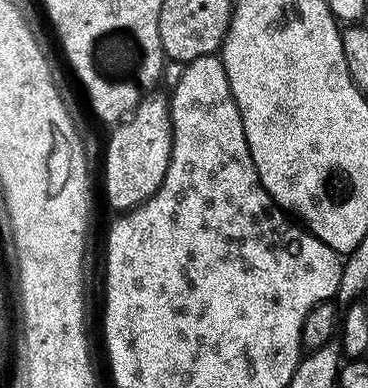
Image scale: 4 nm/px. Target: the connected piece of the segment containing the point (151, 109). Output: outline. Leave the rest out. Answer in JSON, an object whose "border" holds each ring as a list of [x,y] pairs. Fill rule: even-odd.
{"border":[[[147,94],[143,96],[132,115],[113,129],[110,141],[104,144],[106,160],[106,200],[119,213],[125,214],[139,204],[145,204],[156,194],[164,182],[168,162],[172,154],[174,131],[170,121],[170,105],[167,97]]]}

